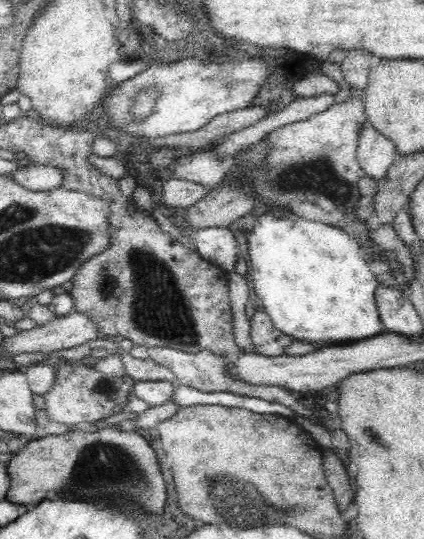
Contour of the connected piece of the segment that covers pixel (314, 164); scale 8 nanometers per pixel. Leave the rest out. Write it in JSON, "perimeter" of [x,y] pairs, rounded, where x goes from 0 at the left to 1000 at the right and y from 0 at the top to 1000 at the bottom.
{"perimeter":[[[833,174],[809,191],[785,191],[729,221],[672,230],[620,252],[608,265],[623,273],[623,289],[606,306],[590,306],[592,293],[585,302],[573,282],[517,289],[498,273],[422,295],[403,328],[460,338],[493,354],[542,340],[566,354],[580,351],[590,365],[601,364],[601,380],[611,373],[630,380],[649,377],[639,388],[677,390],[679,373],[691,369],[731,373],[771,395],[800,388],[811,399],[828,399],[854,365],[844,336],[861,323],[840,293],[840,276],[866,221],[856,186]]]}

